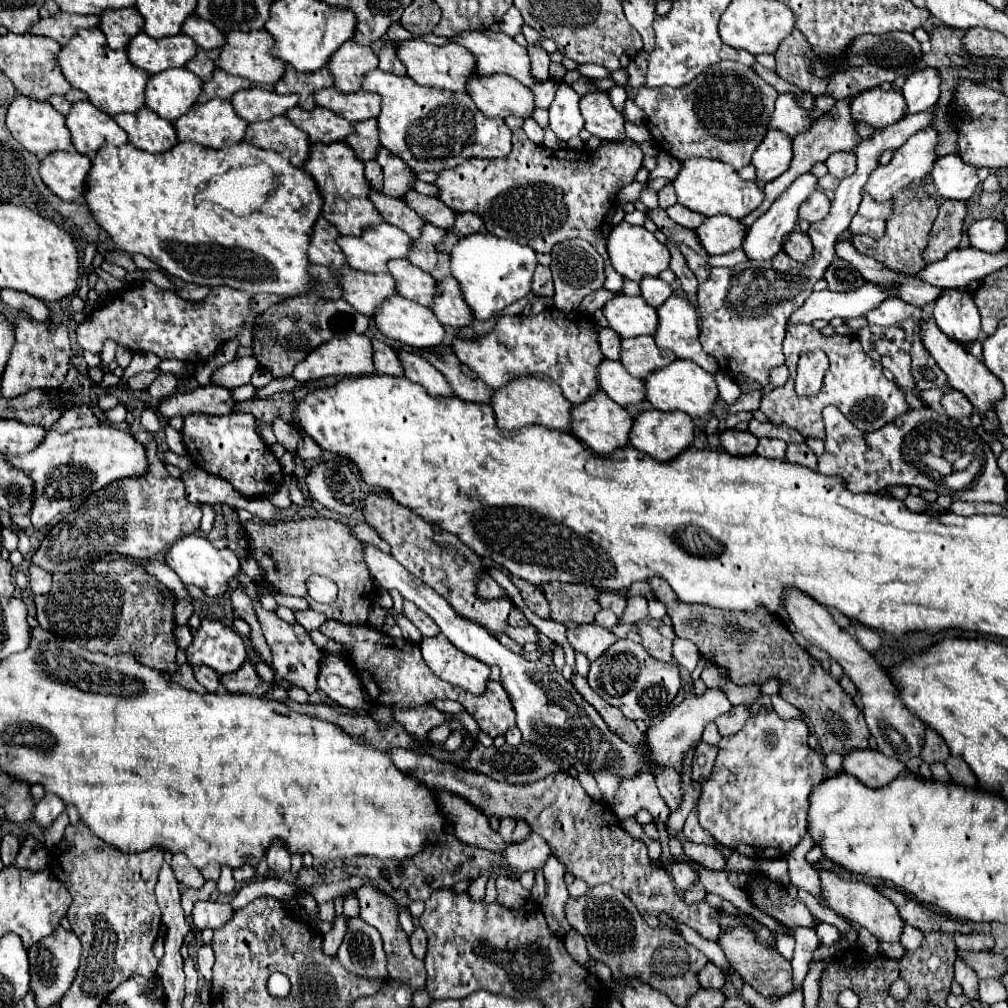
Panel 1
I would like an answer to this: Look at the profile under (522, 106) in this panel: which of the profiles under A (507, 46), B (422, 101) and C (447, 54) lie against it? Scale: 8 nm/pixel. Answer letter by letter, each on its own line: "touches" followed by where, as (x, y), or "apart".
A: touches (508, 76)
B: touches (480, 109)
C: touches (467, 82)

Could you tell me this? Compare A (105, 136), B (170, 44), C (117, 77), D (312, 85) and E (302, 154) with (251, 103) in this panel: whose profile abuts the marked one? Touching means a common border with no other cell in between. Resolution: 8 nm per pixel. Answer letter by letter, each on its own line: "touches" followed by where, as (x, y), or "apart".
A: apart
B: apart
C: apart
D: touches (287, 93)
E: touches (266, 120)

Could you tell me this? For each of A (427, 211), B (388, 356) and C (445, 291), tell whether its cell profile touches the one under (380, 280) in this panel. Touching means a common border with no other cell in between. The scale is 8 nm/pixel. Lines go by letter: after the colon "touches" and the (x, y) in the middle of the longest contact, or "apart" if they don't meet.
A: apart
B: apart
C: apart

